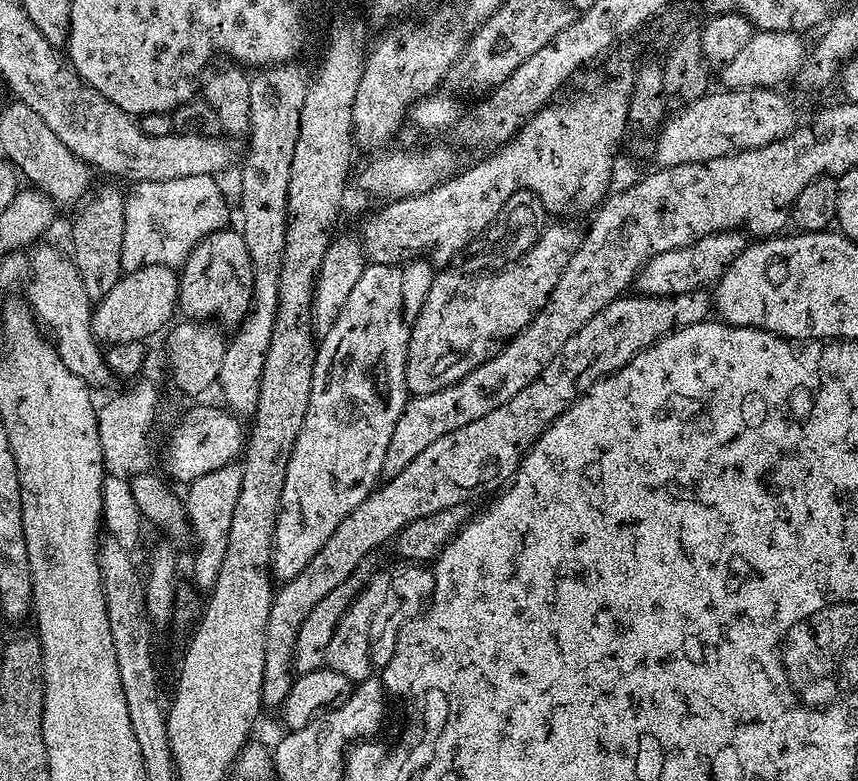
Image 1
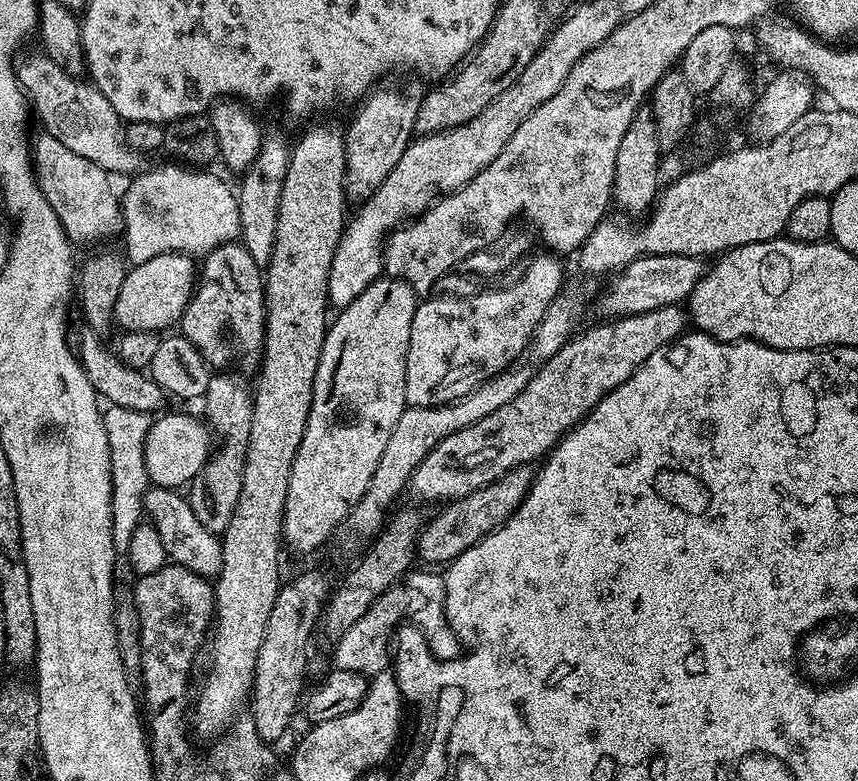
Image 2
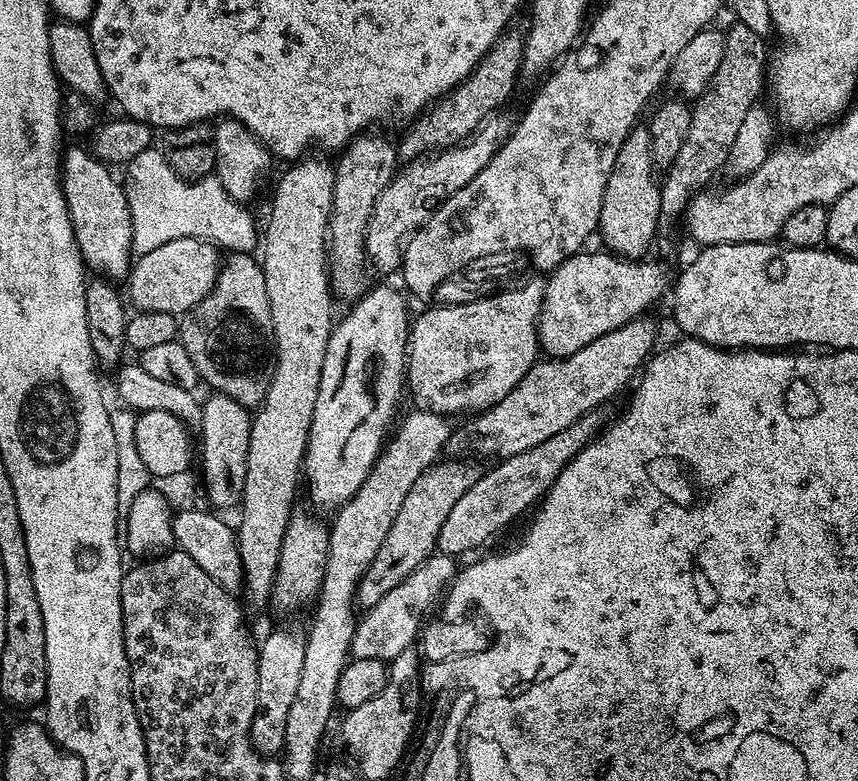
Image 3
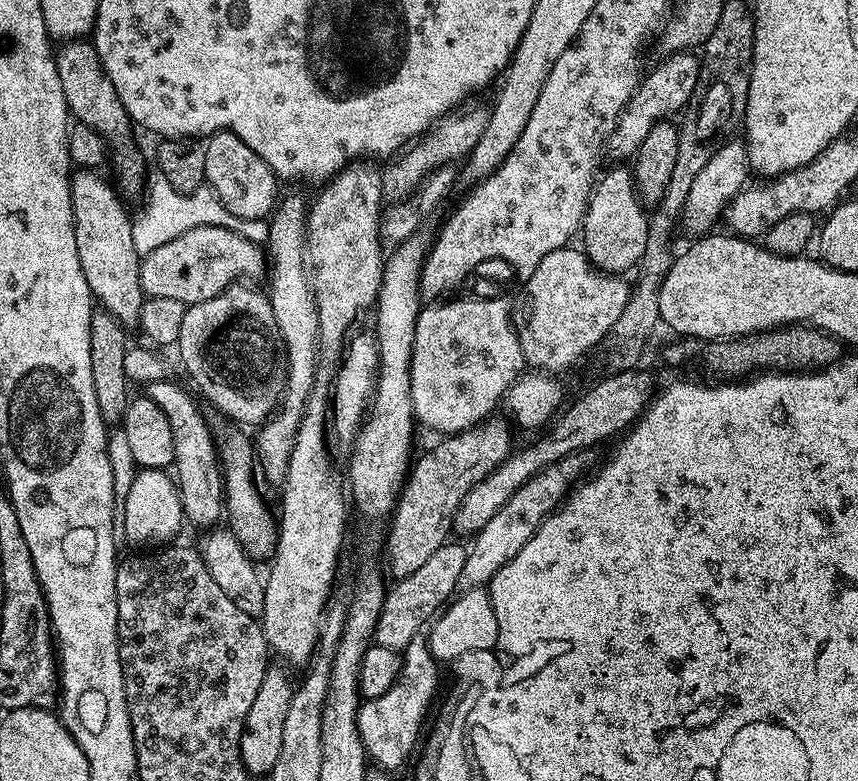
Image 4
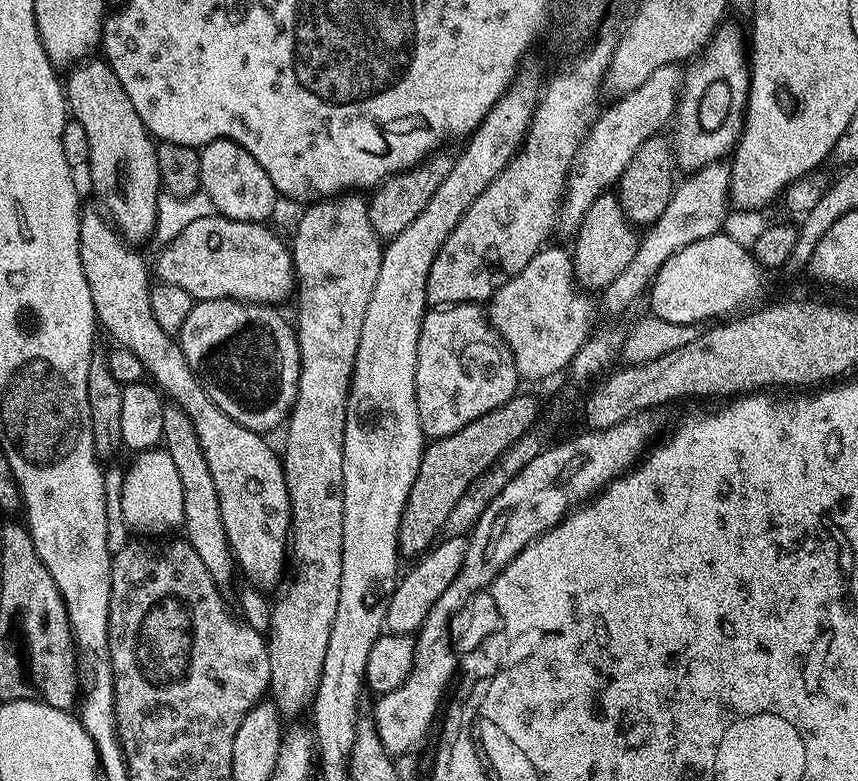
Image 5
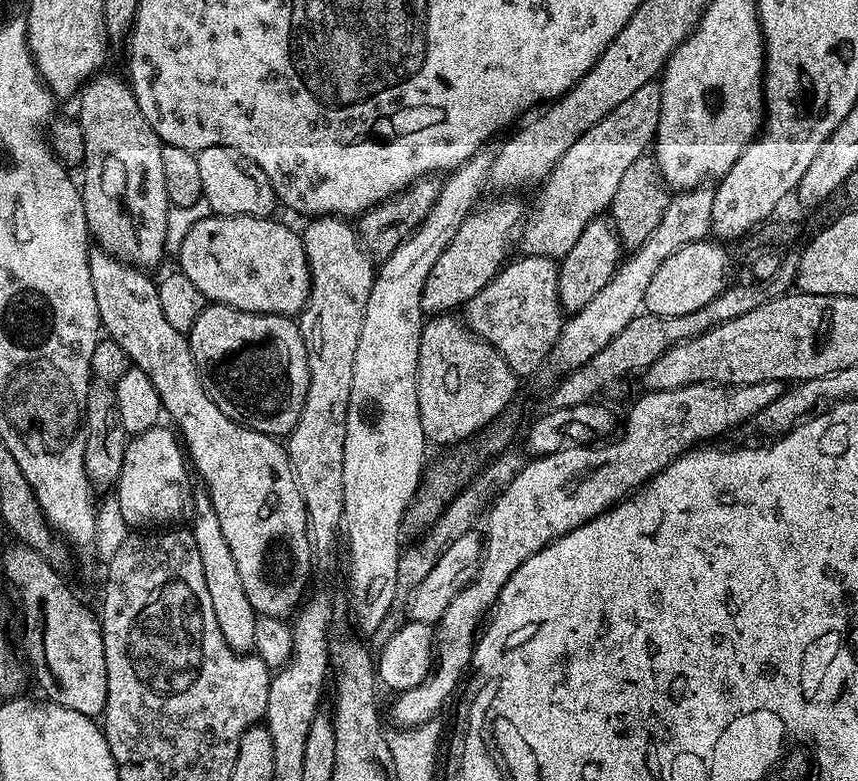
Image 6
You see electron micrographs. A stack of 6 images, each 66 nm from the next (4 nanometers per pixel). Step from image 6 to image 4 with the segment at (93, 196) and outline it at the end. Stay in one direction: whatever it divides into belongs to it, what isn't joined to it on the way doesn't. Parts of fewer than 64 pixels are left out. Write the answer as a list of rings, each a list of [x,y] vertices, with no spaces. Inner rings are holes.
[[[91,39],[65,40],[55,49],[58,79],[62,82],[62,94],[66,94],[66,106],[69,113],[79,123],[90,126],[104,139],[110,147],[110,164],[116,167],[120,175],[118,188],[121,193],[139,197],[146,184],[146,167],[138,149],[132,145],[134,125],[128,116],[118,90],[114,90],[114,82],[106,78],[106,70],[102,66],[102,58],[98,58],[98,50]]]

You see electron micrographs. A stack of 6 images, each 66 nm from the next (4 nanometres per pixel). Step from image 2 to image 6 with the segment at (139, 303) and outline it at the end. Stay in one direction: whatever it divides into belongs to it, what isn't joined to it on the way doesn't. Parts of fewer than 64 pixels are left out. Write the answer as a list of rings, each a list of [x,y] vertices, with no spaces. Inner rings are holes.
[[[204,216],[202,222],[194,222],[190,234],[182,238],[178,259],[179,272],[186,274],[186,278],[202,290],[205,301],[225,304],[243,312],[295,317],[303,312],[312,288],[312,275],[301,233],[267,216]]]

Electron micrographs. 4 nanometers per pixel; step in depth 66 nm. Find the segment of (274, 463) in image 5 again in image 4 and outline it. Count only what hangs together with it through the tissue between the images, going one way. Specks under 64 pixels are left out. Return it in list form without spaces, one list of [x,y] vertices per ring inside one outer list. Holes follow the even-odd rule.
[[[76,170],[71,173],[72,217],[74,218],[74,242],[78,246],[78,266],[86,274],[86,286],[90,286],[93,301],[98,302],[103,311],[114,314],[121,324],[136,326],[140,322],[140,308],[146,299],[140,285],[141,256],[134,250],[134,234],[130,212],[124,209],[121,193],[100,177],[96,170]],[[228,432],[224,441],[218,444],[220,464],[222,467],[222,483],[224,485],[224,507],[226,509],[227,527],[231,529],[234,538],[244,548],[245,553],[256,562],[267,561],[276,551],[276,533],[278,520],[268,509],[264,496],[258,485],[252,481],[254,476],[254,444],[240,432]]]

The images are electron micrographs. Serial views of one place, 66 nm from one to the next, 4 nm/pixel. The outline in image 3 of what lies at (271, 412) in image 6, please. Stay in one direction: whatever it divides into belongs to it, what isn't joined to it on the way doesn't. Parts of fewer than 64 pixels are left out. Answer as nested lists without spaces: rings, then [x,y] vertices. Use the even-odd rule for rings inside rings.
[[[246,252],[229,255],[221,263],[210,294],[206,294],[198,306],[183,313],[178,324],[178,339],[190,356],[197,377],[203,383],[205,380],[213,393],[228,396],[249,410],[259,408],[270,390],[273,338],[264,269],[255,255]]]

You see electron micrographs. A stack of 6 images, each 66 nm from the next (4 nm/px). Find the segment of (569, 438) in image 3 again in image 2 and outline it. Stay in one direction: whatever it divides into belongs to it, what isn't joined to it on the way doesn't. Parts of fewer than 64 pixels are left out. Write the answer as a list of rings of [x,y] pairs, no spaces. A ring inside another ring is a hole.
[[[531,467],[515,468],[502,478],[490,482],[490,486],[482,486],[482,490],[474,490],[474,494],[466,494],[460,500],[445,503],[444,508],[432,521],[425,523],[416,540],[416,554],[425,565],[441,564],[447,566],[458,558],[470,546],[474,546],[482,538],[489,536],[504,521],[512,517],[512,513],[520,509],[520,503],[532,488],[534,472]]]

